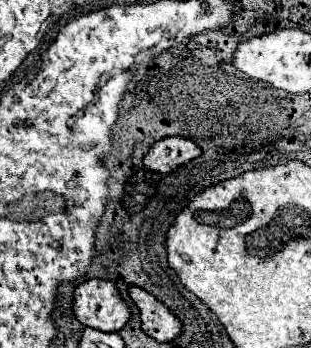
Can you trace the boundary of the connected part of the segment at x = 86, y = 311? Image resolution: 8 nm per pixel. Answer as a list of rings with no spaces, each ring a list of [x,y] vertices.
[[[89,279],[75,289],[75,317],[97,331],[121,331],[131,319],[131,309],[113,281]]]

